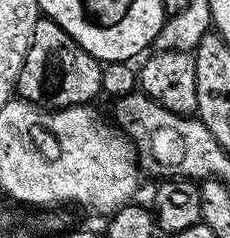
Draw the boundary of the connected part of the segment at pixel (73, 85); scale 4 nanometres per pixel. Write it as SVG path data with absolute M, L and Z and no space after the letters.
M40 18L18 75L17 95L43 110L89 105L102 92L103 65L81 48L57 22Z

